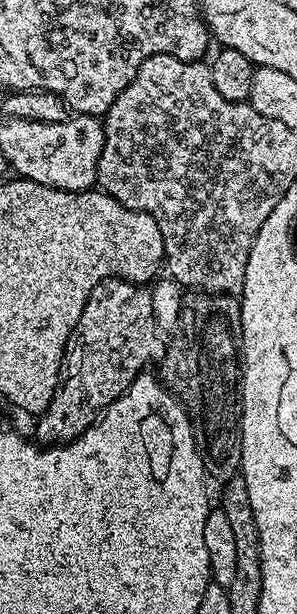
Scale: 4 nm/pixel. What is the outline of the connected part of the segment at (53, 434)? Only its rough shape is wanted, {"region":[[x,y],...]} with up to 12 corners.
{"region":[[150,288],[90,298],[38,444],[72,443],[163,339]]}

